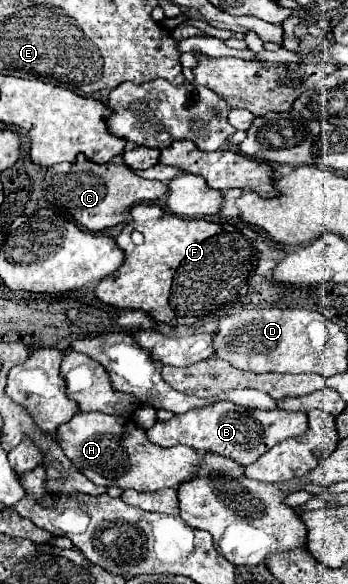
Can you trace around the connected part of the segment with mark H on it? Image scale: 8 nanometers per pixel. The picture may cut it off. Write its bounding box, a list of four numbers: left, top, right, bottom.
[55,412,201,492]

